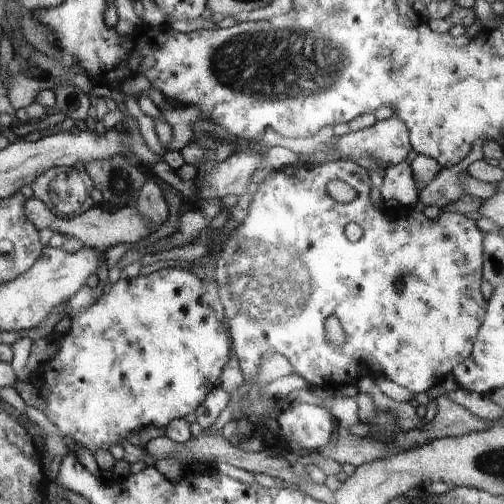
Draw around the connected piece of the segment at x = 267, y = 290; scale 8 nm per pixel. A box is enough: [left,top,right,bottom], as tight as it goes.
[214,160,487,395]

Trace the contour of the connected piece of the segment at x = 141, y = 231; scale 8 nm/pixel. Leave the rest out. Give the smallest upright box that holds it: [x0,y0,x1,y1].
[25,197,154,251]

